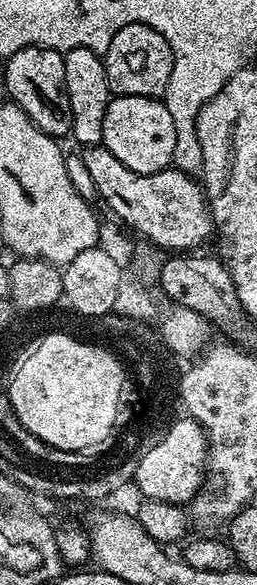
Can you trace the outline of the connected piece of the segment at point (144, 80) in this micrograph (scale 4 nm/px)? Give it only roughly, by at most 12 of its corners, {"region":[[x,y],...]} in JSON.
{"region":[[124,24],[102,59],[111,95],[161,99],[168,40]]}

